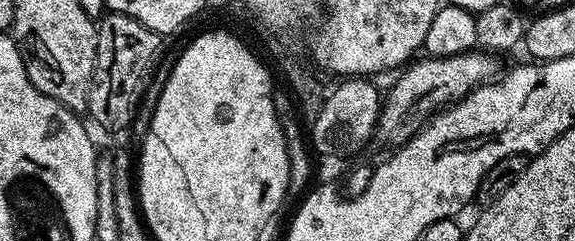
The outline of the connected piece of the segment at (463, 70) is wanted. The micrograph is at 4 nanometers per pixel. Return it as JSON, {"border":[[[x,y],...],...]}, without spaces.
{"border":[[[479,48],[468,50],[458,56],[445,58],[421,57],[399,71],[400,79],[383,95],[380,103],[380,118],[374,129],[375,141],[387,148],[404,145],[411,140],[418,127],[441,108],[460,101],[472,90],[497,77],[497,55]]]}

